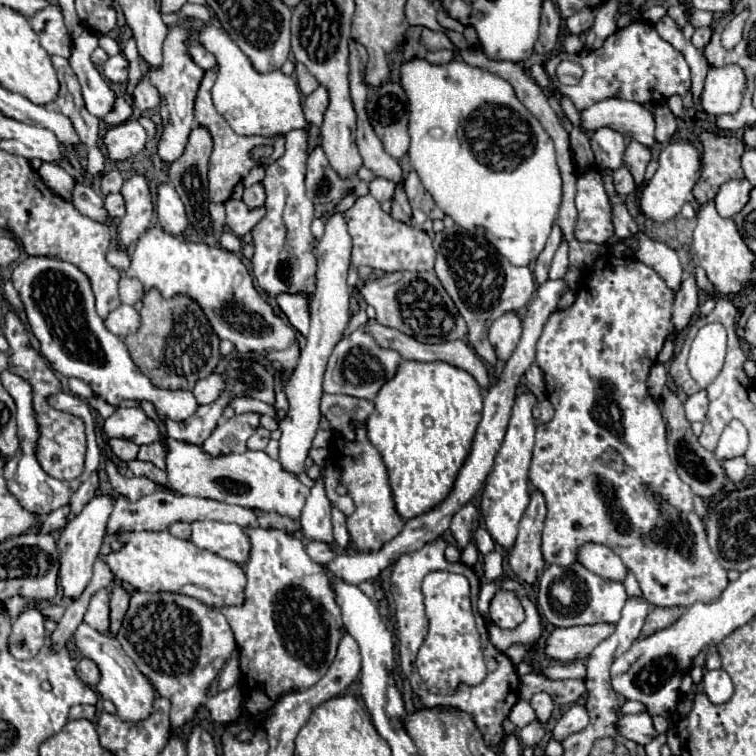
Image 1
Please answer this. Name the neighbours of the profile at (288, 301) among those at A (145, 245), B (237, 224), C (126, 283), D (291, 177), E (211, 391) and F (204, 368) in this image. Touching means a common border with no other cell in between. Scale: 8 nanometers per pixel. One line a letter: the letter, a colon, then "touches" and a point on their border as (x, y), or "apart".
A: touches (290, 324)
B: apart
C: apart
D: touches (295, 293)
E: apart
F: apart

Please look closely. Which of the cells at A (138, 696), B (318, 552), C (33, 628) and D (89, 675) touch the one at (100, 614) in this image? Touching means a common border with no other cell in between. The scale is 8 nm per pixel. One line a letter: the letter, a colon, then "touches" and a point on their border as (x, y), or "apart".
A: touches (94, 628)
B: apart
C: apart
D: apart

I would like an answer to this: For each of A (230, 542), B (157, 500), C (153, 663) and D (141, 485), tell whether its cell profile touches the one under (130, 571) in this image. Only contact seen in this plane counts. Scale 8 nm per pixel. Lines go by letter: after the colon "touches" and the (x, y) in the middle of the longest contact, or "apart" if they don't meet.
A: touches (214, 553)
B: touches (131, 530)
C: touches (178, 593)
D: apart

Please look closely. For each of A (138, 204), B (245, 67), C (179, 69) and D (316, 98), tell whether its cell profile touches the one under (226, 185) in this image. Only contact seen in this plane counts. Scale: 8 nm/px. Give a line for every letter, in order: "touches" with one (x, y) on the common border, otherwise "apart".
A: apart
B: touches (223, 117)
C: touches (195, 97)
D: apart

